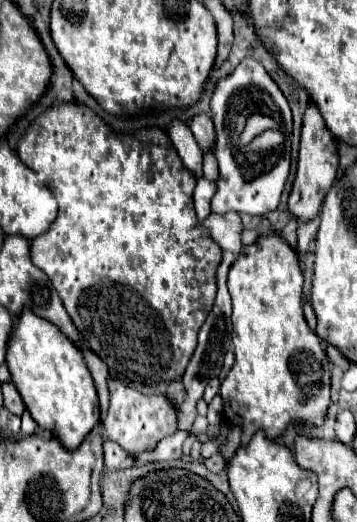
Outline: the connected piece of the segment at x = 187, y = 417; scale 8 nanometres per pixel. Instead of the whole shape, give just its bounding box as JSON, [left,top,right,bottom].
[178,251,236,429]

